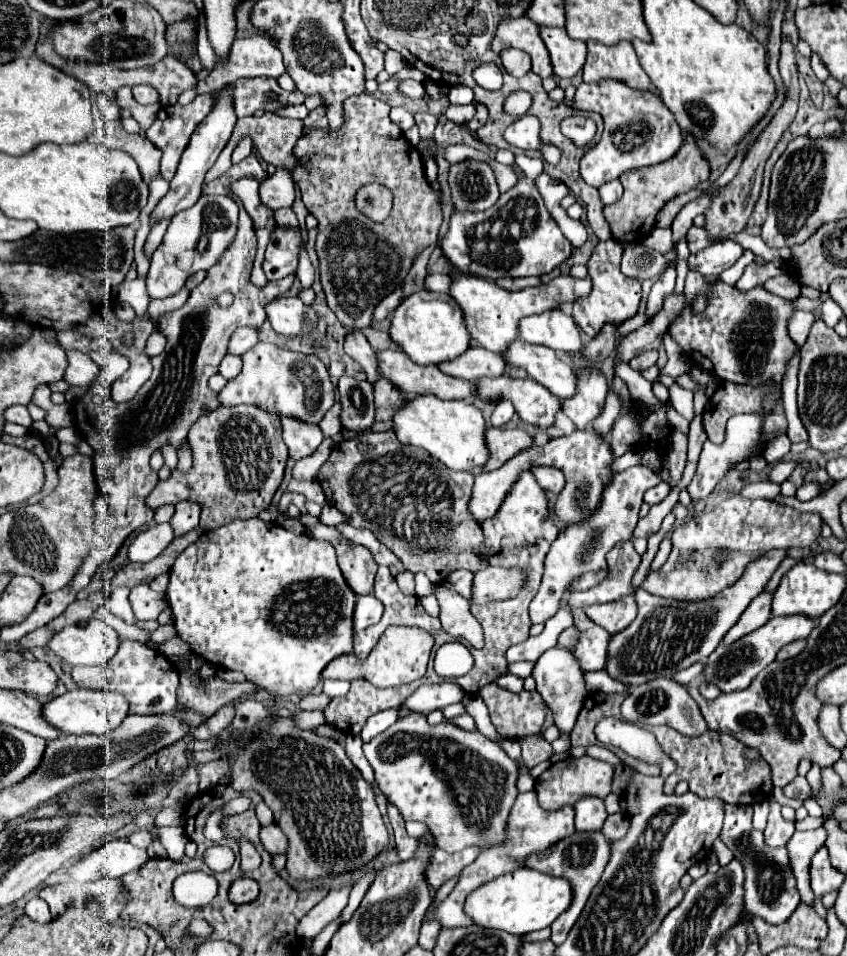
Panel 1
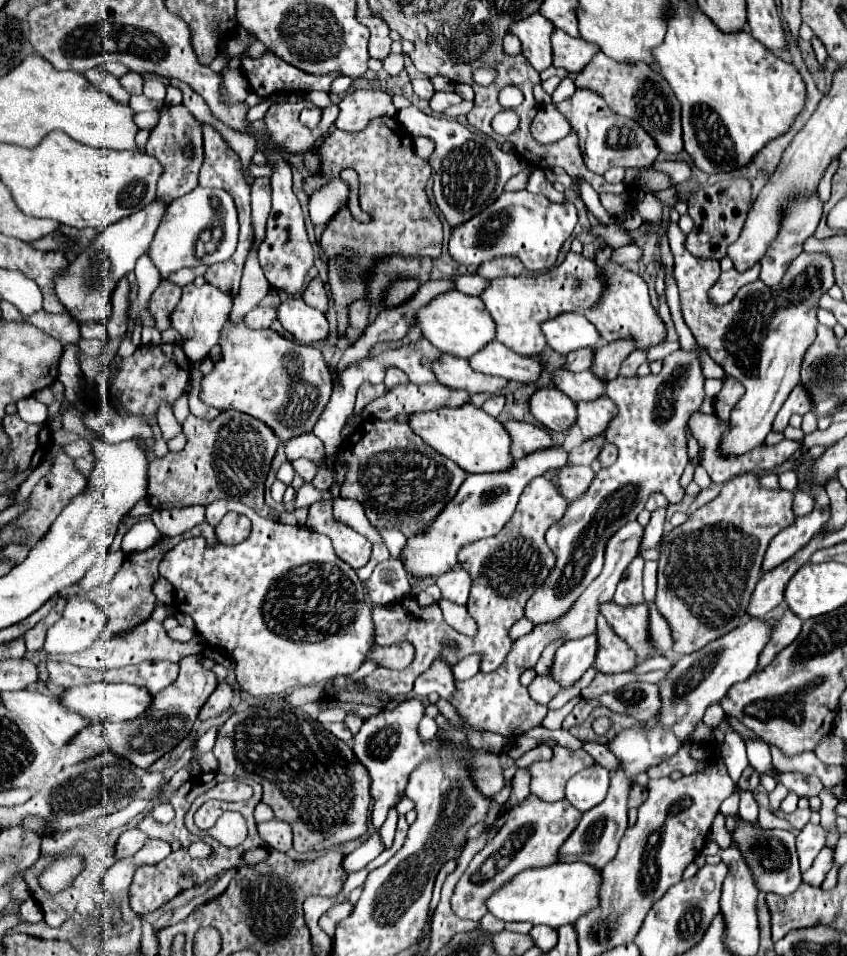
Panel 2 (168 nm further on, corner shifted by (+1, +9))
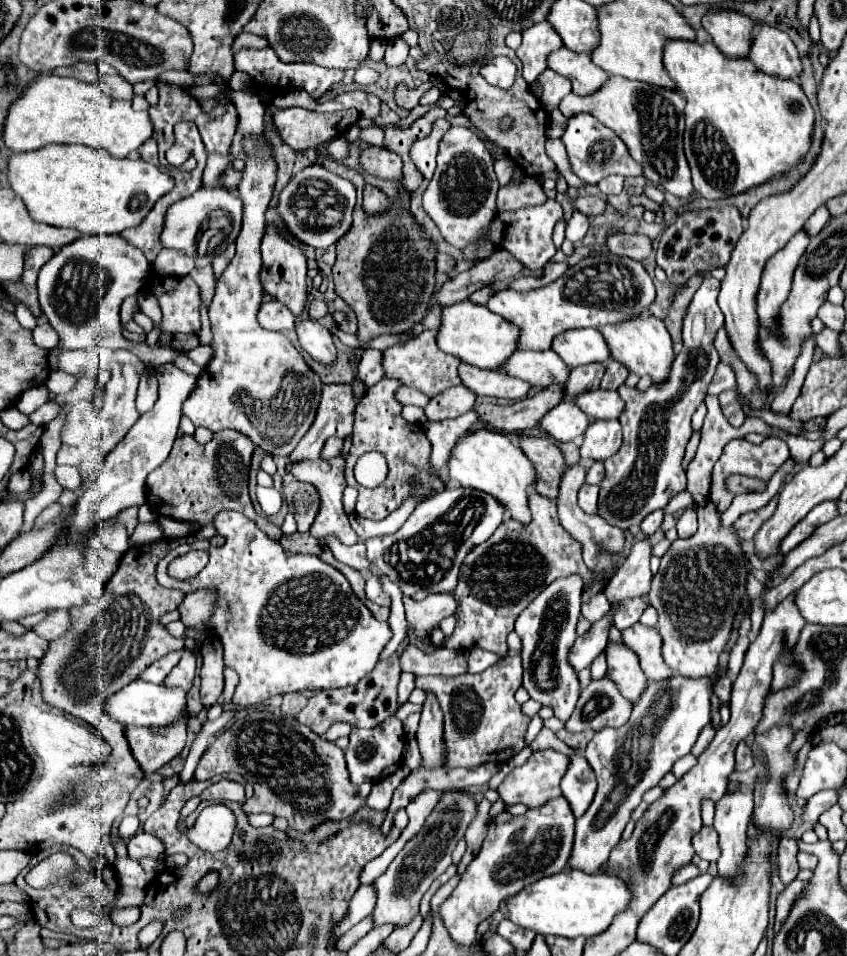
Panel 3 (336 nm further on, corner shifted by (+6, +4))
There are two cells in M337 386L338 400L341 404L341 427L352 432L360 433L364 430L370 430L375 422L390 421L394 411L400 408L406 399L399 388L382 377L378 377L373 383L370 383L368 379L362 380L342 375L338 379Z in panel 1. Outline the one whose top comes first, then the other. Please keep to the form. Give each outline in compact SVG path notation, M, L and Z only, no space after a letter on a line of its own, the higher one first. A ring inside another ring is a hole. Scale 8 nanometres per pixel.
M342 375L337 386L342 429L358 433L370 430L376 416L372 383L368 379Z
M382 377L373 381L372 386L376 401L375 422L390 421L394 411L405 403L406 396L392 382Z

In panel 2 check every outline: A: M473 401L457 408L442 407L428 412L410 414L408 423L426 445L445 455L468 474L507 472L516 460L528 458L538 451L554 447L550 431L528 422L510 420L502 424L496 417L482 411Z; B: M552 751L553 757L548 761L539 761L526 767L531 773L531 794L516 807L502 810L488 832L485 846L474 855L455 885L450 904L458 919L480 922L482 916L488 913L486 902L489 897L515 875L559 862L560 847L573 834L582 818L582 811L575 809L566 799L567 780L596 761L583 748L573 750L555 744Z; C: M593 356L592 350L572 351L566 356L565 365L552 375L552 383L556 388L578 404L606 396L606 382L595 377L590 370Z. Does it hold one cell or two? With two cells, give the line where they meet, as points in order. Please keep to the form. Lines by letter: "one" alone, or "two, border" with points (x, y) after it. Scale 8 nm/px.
A: two, border (504, 424), (511, 440), (511, 455), (515, 460)
B: two, border (531, 794), (545, 801), (565, 798)
C: two, border (561, 369), (574, 373), (589, 370)

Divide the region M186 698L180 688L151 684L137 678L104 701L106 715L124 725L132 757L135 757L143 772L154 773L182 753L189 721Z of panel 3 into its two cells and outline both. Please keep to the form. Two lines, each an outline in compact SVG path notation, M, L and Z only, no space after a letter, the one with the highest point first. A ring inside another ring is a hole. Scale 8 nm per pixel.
M137 678L115 694L107 696L103 707L107 716L123 724L124 727L168 727L187 711L186 698L187 696L180 688L151 684Z
M189 714L180 715L168 727L125 727L125 738L136 763L145 773L154 773L176 758L186 744Z

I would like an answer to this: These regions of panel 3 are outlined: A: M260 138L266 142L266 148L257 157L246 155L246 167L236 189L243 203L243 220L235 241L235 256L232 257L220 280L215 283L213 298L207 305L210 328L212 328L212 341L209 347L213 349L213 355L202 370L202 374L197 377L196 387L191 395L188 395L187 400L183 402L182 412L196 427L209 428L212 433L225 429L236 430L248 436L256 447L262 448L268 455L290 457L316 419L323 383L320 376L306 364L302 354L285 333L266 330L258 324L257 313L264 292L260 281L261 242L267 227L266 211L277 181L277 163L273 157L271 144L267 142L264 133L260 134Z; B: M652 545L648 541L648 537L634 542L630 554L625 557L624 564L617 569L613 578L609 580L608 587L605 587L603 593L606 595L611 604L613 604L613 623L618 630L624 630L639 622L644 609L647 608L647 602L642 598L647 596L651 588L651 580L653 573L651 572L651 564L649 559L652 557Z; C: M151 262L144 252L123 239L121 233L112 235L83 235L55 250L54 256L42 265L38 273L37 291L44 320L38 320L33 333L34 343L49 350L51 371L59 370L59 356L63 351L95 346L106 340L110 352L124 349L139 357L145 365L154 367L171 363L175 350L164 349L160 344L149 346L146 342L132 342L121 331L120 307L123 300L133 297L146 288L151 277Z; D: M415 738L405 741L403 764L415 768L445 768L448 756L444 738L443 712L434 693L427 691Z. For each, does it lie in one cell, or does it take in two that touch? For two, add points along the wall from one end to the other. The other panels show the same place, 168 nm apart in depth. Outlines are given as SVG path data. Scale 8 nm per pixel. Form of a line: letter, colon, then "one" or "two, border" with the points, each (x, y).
A: one
B: two, border (641, 598), (621, 599), (613, 605)
C: two, border (44, 320), (51, 325), (58, 336), (56, 346), (49, 351)
D: two, border (415, 736), (421, 756), (420, 766)

